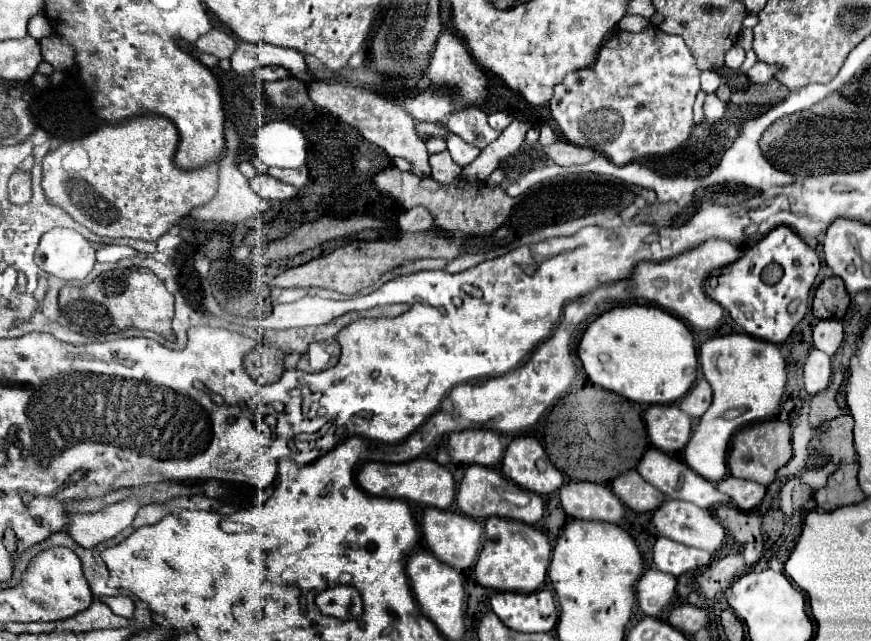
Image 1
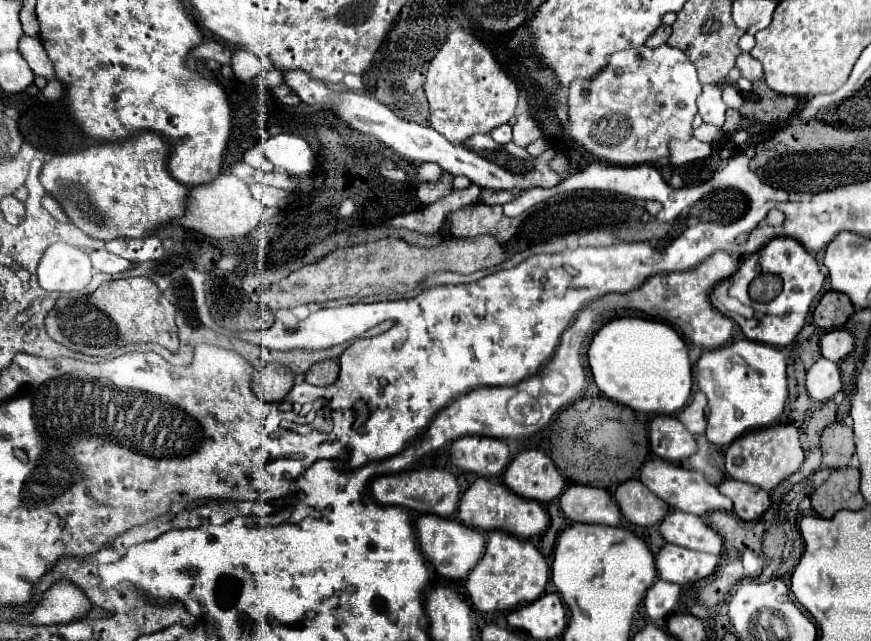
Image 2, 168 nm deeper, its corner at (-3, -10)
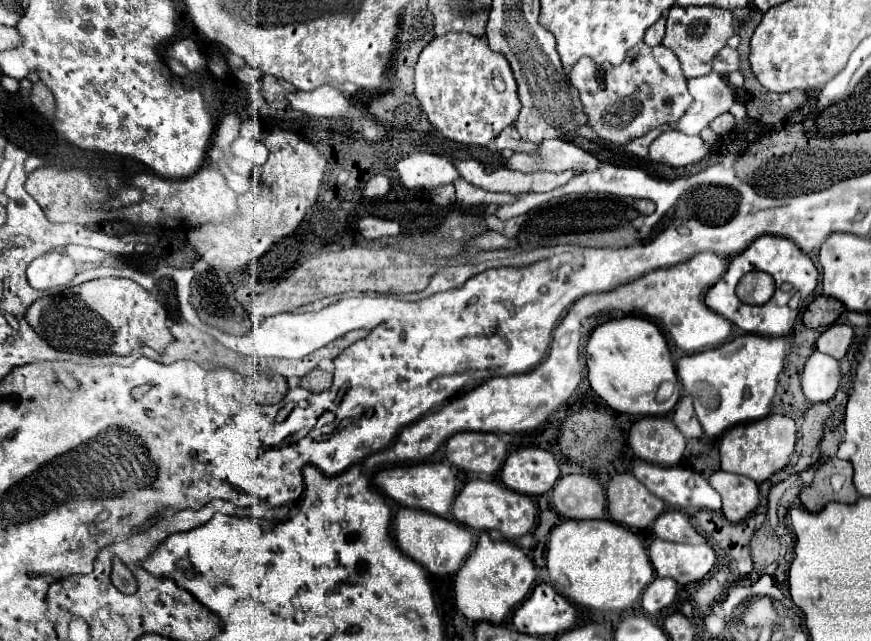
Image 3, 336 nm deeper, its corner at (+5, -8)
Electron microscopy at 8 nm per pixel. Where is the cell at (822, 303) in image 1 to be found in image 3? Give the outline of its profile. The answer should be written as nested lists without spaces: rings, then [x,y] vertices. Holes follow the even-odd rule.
[[[817,296],[803,314],[803,324],[807,328],[827,328],[837,322],[837,318],[845,312],[843,302],[831,296]]]

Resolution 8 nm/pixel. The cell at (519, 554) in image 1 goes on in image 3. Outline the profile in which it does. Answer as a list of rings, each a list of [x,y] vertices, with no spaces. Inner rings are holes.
[[[483,532],[477,548],[457,572],[453,588],[455,604],[469,620],[501,624],[503,618],[527,598],[535,578],[535,566],[519,546],[511,544],[509,540],[493,540],[487,532]]]

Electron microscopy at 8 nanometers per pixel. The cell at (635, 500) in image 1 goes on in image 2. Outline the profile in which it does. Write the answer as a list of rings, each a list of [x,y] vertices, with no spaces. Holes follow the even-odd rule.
[[[639,480],[619,484],[615,490],[615,500],[619,502],[623,518],[637,526],[653,526],[669,512],[669,506]]]

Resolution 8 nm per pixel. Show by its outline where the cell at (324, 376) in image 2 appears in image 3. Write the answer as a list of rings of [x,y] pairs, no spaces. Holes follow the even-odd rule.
[[[313,370],[311,374],[301,378],[301,386],[311,390],[311,392],[323,392],[331,386],[331,374],[329,372],[321,372],[321,370]]]

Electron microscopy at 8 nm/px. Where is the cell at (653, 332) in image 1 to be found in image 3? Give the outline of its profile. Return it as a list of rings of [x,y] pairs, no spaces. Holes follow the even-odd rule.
[[[625,316],[597,326],[587,344],[587,368],[591,388],[617,412],[635,416],[665,416],[679,400],[679,392],[665,402],[655,400],[659,384],[665,380],[677,380],[677,374],[665,336],[647,318]]]

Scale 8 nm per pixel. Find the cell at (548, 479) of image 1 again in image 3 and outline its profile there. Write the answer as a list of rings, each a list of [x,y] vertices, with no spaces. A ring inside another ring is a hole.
[[[519,448],[503,464],[501,480],[507,488],[527,496],[547,494],[559,478],[555,456],[541,448]]]

